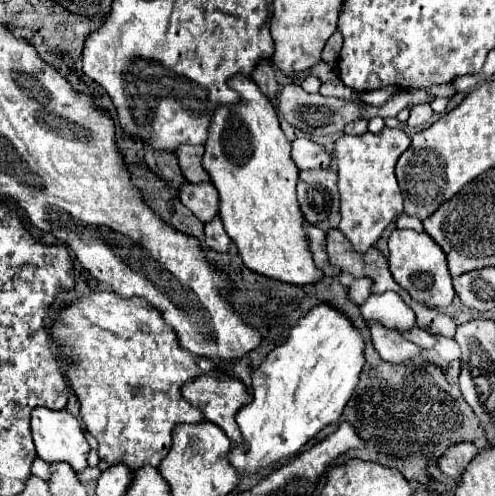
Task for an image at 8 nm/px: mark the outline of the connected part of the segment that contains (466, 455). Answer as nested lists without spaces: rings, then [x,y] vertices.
[[[460,442],[450,446],[440,458],[438,468],[442,474],[446,474],[450,480],[458,480],[466,468],[466,464],[478,454],[478,446],[472,442]]]

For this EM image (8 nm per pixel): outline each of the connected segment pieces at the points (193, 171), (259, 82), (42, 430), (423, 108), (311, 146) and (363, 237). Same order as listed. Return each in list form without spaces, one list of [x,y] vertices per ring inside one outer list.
[[[188,144],[188,146],[178,148],[178,164],[188,182],[194,182],[194,184],[210,182],[208,172],[202,168],[202,154],[204,154],[204,146]]]
[[[262,62],[256,66],[256,70],[252,72],[252,80],[256,82],[256,86],[262,90],[262,94],[268,98],[268,100],[274,100],[280,86],[276,82],[276,74],[274,74],[274,68],[268,64],[268,62]]]
[[[34,408],[32,410],[32,436],[36,444],[36,452],[44,462],[66,462],[74,468],[74,472],[82,472],[88,462],[90,446],[86,442],[82,424],[76,416],[72,416],[68,410],[48,410],[48,408]]]
[[[420,104],[410,108],[410,118],[408,118],[408,126],[424,126],[432,116],[432,108],[430,104]]]
[[[296,138],[292,142],[292,160],[296,162],[296,166],[300,170],[308,170],[308,168],[328,168],[332,154],[316,144],[312,138]]]
[[[384,128],[380,134],[342,136],[336,142],[334,156],[338,162],[340,188],[340,226],[338,230],[352,242],[356,252],[366,252],[376,244],[384,228],[402,212],[402,192],[394,176],[400,154],[410,146],[410,138],[402,128]]]

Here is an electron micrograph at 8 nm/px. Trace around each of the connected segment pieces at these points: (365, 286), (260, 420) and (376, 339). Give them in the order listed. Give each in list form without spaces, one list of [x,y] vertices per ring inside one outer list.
[[[343,272],[340,281],[348,288],[349,298],[357,305],[363,304],[372,294],[372,281],[369,278],[350,280],[350,275]]]
[[[320,304],[312,308],[298,324],[292,328],[286,344],[274,348],[262,366],[252,376],[252,402],[240,408],[236,414],[236,422],[242,430],[244,442],[230,452],[230,462],[238,472],[256,474],[262,468],[270,468],[274,462],[282,458],[292,458],[302,450],[302,446],[312,440],[324,426],[336,422],[350,400],[358,376],[364,366],[364,342],[360,332],[352,326],[352,322],[328,304]]]
[[[366,320],[366,326],[368,326],[368,330],[370,330],[372,344],[374,344],[376,352],[378,352],[384,360],[402,364],[402,362],[414,358],[416,354],[420,354],[420,348],[414,346],[412,342],[408,342],[404,336],[394,334],[392,330],[386,330],[384,326],[378,326],[376,322],[370,322],[370,320]]]

